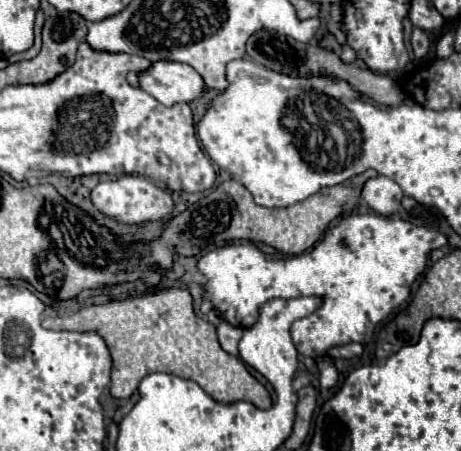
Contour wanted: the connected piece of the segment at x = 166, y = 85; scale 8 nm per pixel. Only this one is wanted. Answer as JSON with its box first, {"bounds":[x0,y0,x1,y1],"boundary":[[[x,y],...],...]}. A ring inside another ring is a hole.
{"bounds":[138,61,206,107],"boundary":[[[156,61],[138,77],[140,87],[166,107],[172,107],[176,103],[190,103],[202,97],[206,89],[204,79],[196,69],[176,61]]]}

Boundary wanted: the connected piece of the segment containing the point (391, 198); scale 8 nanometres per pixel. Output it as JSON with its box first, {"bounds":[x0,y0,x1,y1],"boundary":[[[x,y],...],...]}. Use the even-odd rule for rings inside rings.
{"bounds":[362,175,404,215],"boundary":[[[384,175],[368,179],[362,189],[362,199],[368,203],[370,209],[374,209],[380,215],[396,213],[402,197],[404,193],[400,185],[396,185],[390,177],[384,177]]]}

